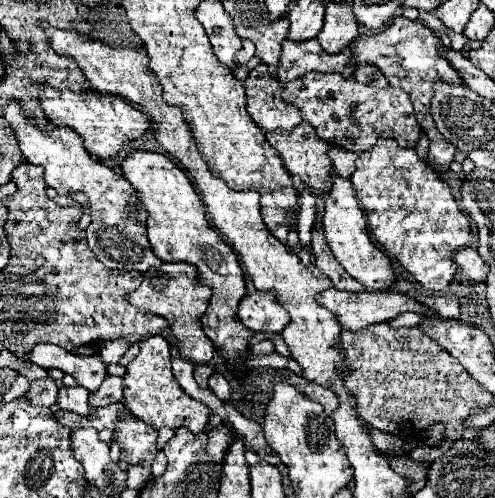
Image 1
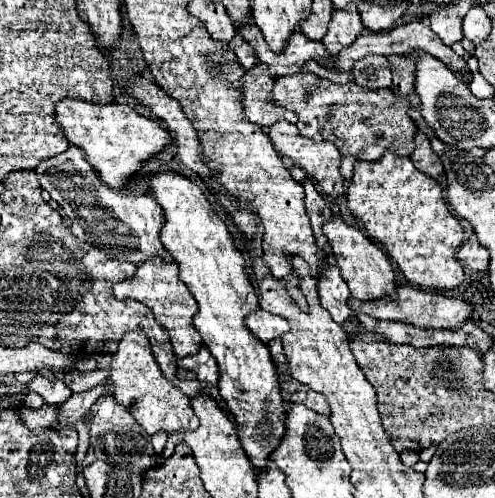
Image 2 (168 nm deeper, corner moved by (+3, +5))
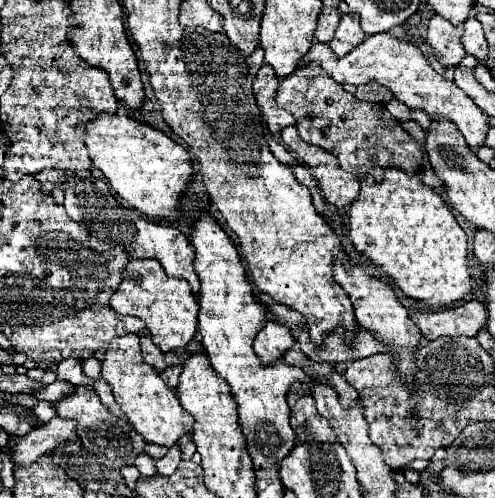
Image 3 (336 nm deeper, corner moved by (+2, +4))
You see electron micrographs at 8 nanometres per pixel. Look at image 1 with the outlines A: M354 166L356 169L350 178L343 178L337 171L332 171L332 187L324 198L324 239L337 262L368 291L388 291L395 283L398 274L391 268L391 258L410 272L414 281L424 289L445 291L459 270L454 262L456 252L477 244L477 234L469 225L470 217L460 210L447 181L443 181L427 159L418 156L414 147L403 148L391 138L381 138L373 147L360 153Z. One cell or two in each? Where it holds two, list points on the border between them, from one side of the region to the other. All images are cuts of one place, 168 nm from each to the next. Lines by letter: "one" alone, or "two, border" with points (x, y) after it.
A: two, border (350, 178), (358, 197), (359, 206), (367, 221), (370, 236), (390, 258)

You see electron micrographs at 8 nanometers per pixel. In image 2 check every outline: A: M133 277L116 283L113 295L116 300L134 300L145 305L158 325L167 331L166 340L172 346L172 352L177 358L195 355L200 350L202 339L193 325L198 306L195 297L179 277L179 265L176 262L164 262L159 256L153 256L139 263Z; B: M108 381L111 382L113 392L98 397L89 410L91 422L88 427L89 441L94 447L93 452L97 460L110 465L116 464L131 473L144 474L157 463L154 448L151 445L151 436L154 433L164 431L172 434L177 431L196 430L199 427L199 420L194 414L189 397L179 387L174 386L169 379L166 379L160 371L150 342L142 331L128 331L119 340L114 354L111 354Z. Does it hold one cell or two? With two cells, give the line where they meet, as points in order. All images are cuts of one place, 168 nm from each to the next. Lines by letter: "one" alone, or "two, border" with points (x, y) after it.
A: one
B: two, border (112, 393), (115, 400), (128, 411), (129, 415), (150, 436)

